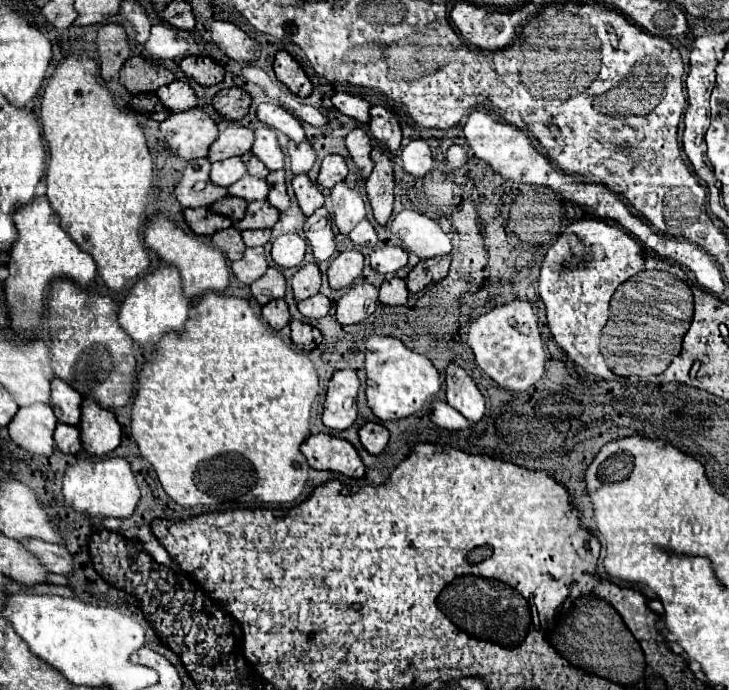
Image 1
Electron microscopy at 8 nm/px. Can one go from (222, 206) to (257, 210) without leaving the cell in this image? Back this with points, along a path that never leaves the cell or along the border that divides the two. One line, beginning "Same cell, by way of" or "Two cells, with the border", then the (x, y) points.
Two cells, with the border (233, 222), (238, 222), (244, 219), (249, 204)

